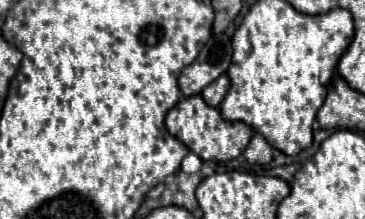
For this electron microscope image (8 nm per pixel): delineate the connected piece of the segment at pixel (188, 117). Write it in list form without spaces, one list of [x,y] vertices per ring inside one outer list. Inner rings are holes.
[[[197,94],[193,98],[181,98],[175,108],[169,110],[165,116],[165,126],[171,136],[181,140],[191,152],[195,152],[203,162],[215,160],[215,162],[229,162],[237,158],[249,144],[249,138],[253,136],[251,128],[243,122],[225,122],[217,108],[211,108],[203,102],[203,98]]]

